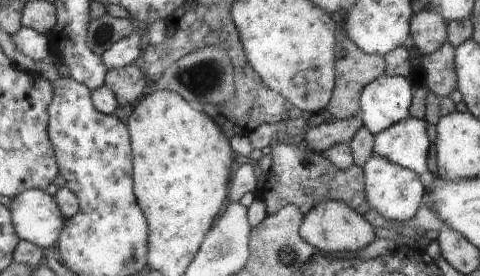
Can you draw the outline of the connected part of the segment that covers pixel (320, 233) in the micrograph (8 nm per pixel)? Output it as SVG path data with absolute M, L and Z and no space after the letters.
M327 200L304 214L304 222L300 226L301 236L319 252L355 252L366 248L374 240L372 226L360 216L358 211L351 209L342 201Z

